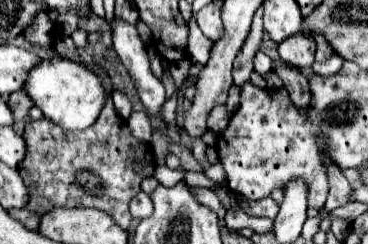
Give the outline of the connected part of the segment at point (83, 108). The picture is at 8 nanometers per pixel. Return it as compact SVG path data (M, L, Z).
M46 58L40 60L26 76L22 90L38 106L50 122L64 130L84 130L100 114L106 98L106 90L100 86L96 74L92 74L84 64L76 64L64 58Z

